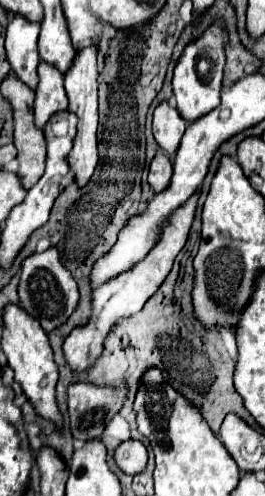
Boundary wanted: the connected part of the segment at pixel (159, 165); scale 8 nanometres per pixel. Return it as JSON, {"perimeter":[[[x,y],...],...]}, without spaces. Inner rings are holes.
{"perimeter":[[[157,152],[157,156],[153,158],[151,166],[149,166],[149,176],[147,176],[147,182],[149,186],[153,188],[153,192],[161,192],[165,190],[165,186],[169,186],[169,178],[171,178],[171,160],[167,154],[163,152]]]}

